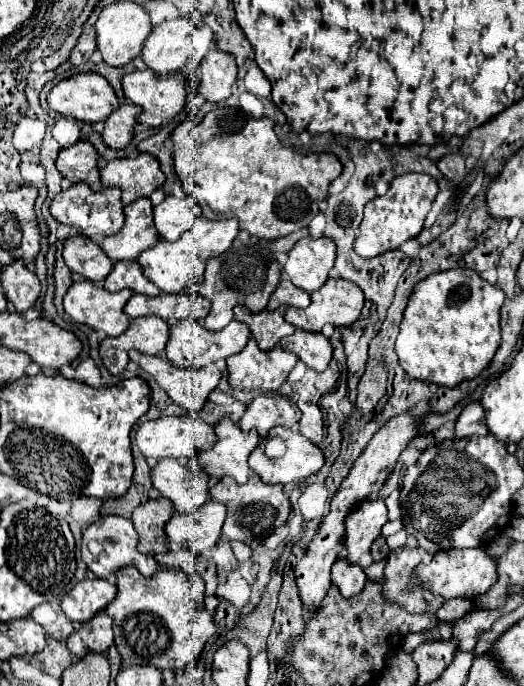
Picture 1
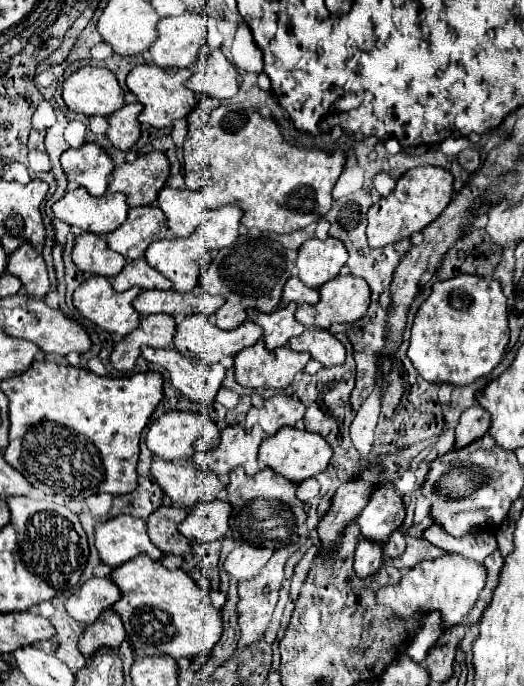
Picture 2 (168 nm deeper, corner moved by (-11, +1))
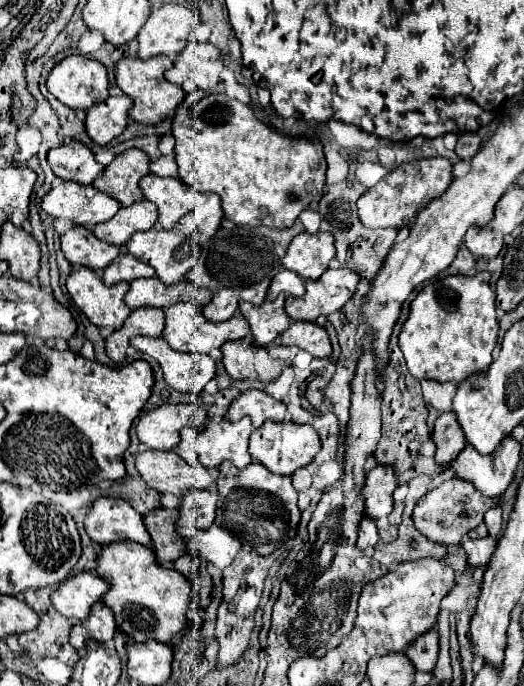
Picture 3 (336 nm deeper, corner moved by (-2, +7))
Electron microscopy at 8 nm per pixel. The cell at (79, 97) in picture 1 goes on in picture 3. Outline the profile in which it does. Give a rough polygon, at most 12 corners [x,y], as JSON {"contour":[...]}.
{"contour":[[68,56],[46,80],[68,108],[108,98],[106,68]]}

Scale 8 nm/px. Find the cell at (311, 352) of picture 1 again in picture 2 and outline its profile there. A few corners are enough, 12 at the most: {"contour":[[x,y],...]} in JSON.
{"contour":[[323,328],[289,340],[325,368],[345,360],[343,344]]}

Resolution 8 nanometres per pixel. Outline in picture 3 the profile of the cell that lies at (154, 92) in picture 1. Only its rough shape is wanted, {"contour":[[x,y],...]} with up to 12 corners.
{"contour":[[168,56],[122,58],[116,84],[140,124],[174,114],[184,90],[164,78]]}

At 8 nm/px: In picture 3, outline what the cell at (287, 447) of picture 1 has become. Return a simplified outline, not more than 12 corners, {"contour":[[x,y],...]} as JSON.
{"contour":[[266,420],[250,436],[250,456],[290,476],[312,462],[312,426]]}

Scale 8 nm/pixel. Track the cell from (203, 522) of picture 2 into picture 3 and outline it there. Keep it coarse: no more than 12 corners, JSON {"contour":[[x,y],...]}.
{"contour":[[216,486],[190,490],[176,530],[206,530],[214,522]]}

